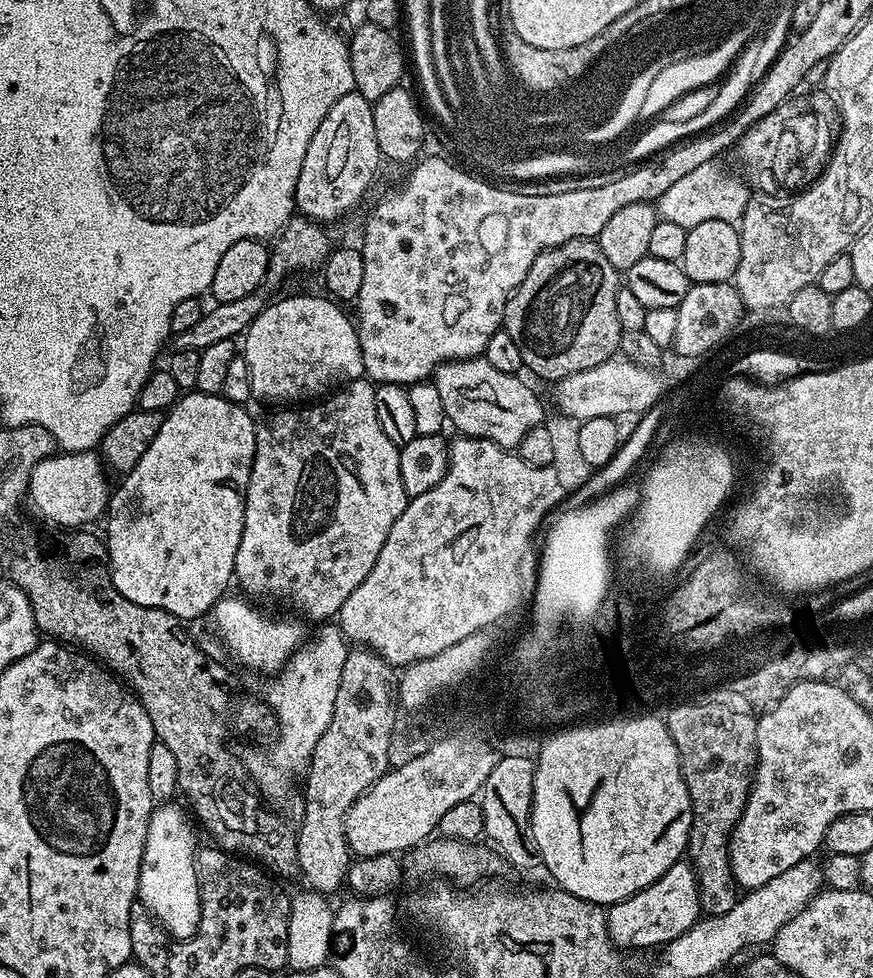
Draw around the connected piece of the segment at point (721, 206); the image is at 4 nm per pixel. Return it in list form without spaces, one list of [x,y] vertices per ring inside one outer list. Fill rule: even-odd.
[[[716,160],[702,162],[698,170],[693,170],[691,174],[686,174],[686,178],[674,182],[674,186],[670,186],[670,190],[666,190],[666,194],[662,194],[660,199],[655,201],[654,207],[659,219],[678,222],[678,226],[686,229],[698,226],[698,222],[715,220],[736,224],[744,217],[750,195],[749,185],[739,175],[737,176],[727,172]]]

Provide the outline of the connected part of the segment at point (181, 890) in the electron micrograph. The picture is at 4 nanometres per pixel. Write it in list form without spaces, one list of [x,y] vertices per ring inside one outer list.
[[[160,802],[153,807],[136,890],[139,903],[152,913],[156,923],[161,924],[169,936],[189,940],[200,930],[200,878],[196,875],[198,843],[193,817],[181,808],[176,802]]]

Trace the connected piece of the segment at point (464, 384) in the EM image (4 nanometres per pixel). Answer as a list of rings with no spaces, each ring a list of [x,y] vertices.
[[[483,358],[451,360],[439,364],[434,373],[434,383],[442,398],[442,410],[447,423],[452,424],[461,436],[489,440],[499,448],[516,450],[527,432],[545,423],[544,408],[536,392],[521,377],[502,370],[494,370]]]

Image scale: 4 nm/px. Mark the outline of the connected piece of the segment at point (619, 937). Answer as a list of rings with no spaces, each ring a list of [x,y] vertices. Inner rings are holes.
[[[681,858],[677,864],[670,866],[658,882],[638,890],[630,898],[617,904],[607,905],[608,933],[617,948],[656,948],[670,943],[674,938],[686,934],[690,926],[701,919],[702,909],[696,872],[687,859]]]

